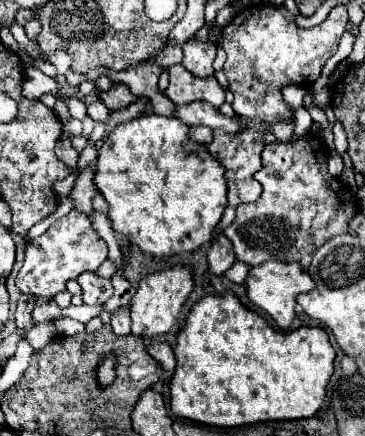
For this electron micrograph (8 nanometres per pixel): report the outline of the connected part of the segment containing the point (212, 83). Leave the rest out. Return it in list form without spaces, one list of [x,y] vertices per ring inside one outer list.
[[[182,65],[168,67],[170,85],[164,91],[168,93],[168,99],[174,105],[188,105],[192,101],[206,101],[214,107],[220,107],[224,103],[224,89],[216,81],[216,77],[194,77],[190,71],[186,71]]]

